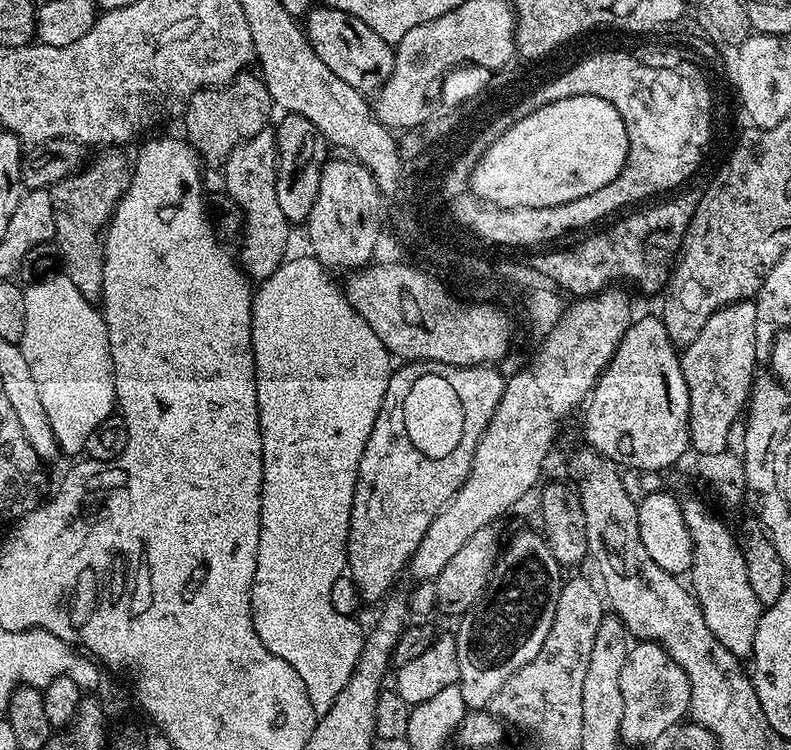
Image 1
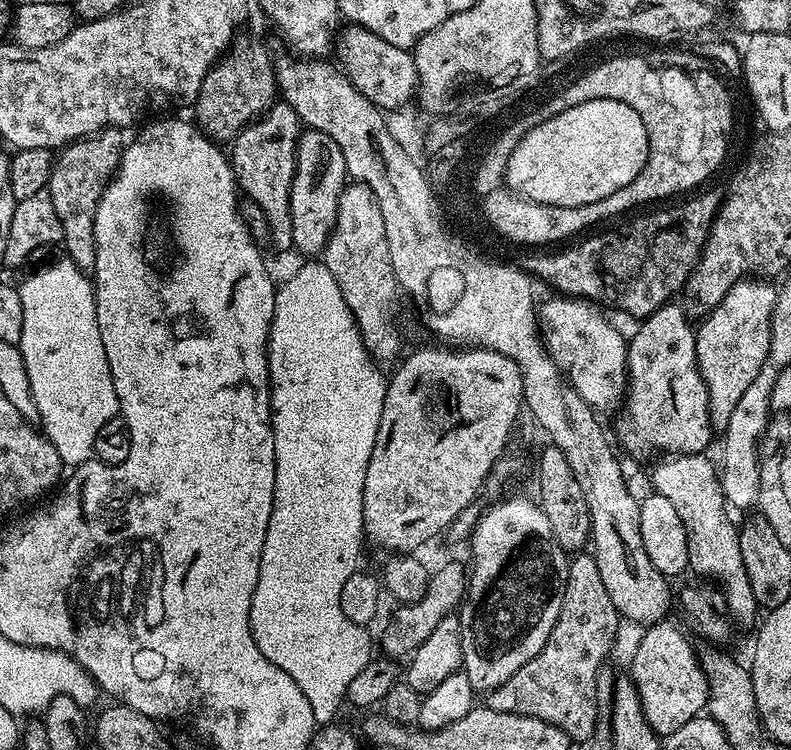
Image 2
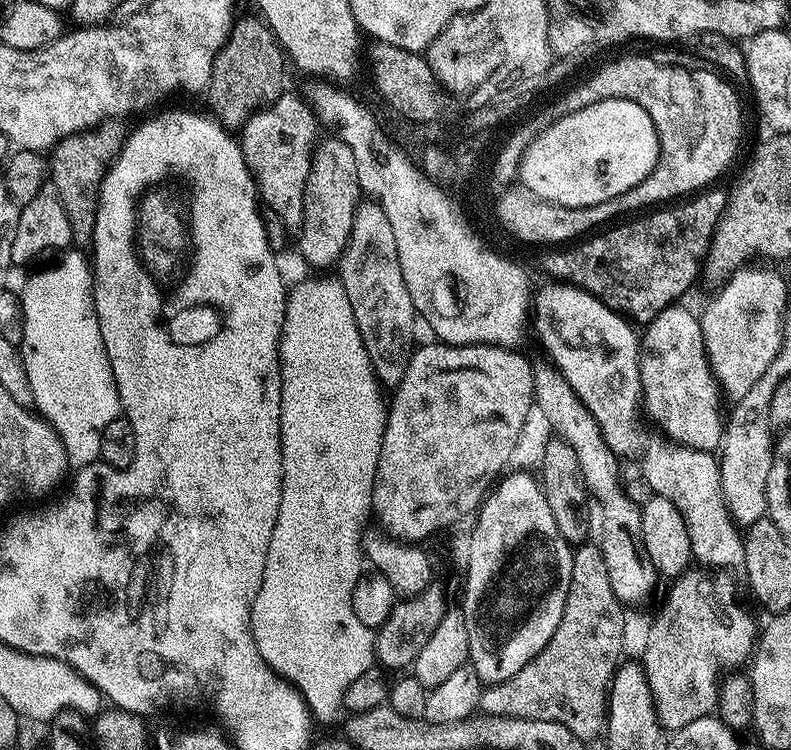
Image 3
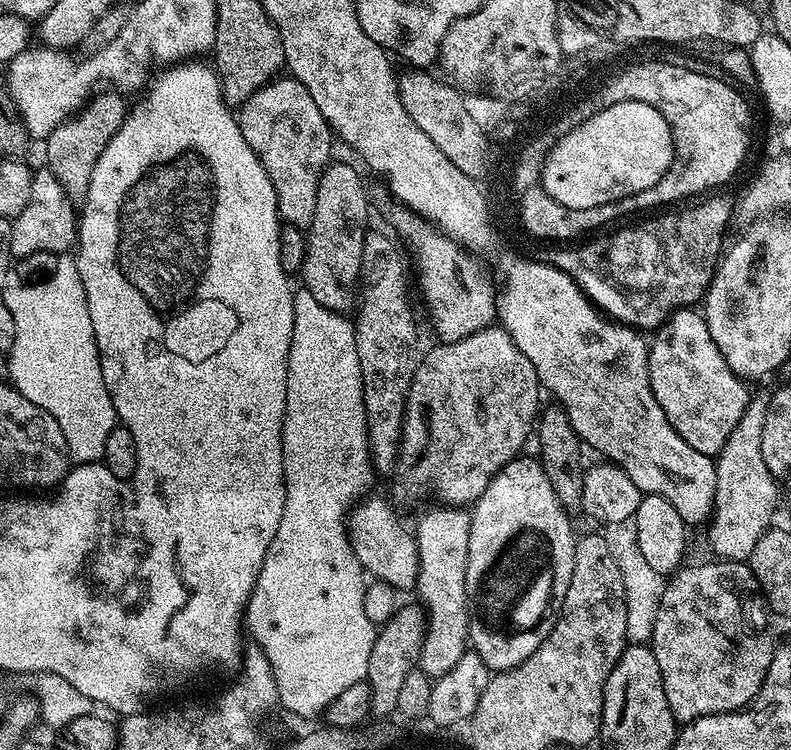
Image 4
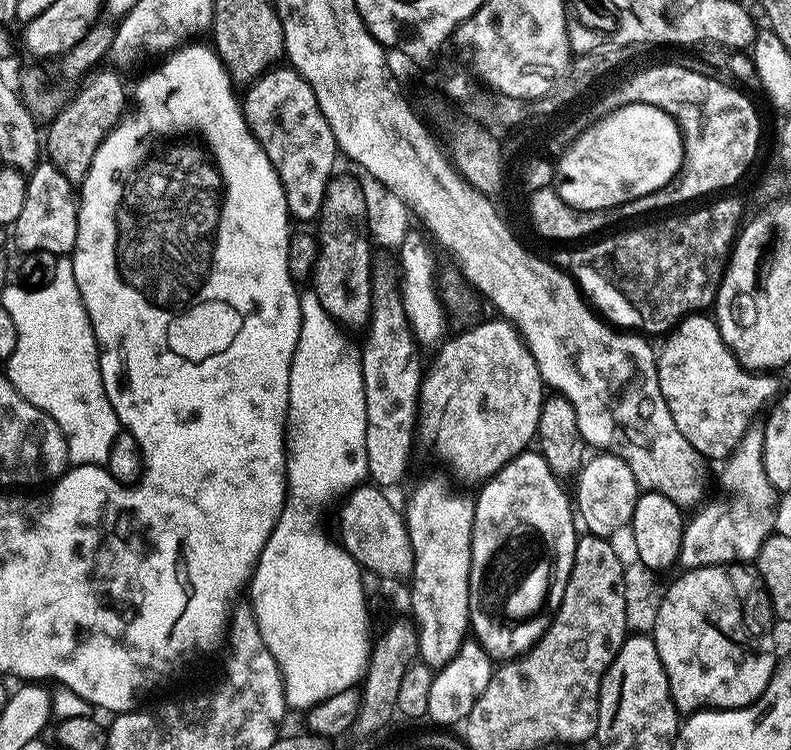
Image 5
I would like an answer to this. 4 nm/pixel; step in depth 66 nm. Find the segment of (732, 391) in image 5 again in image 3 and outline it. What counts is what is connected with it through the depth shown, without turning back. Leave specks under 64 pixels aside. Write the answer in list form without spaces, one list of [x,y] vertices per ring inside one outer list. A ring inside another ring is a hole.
[[[675,303],[662,310],[640,336],[642,404],[668,439],[699,452],[715,453],[724,436],[726,419],[725,413],[720,413],[722,389],[708,361],[697,313],[680,307],[684,306]]]

